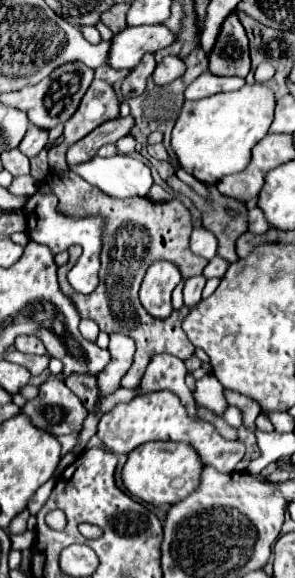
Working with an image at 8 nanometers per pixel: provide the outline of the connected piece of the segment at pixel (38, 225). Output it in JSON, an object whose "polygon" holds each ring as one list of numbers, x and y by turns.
{"polygon":[[34,193,28,203,24,205,24,211,26,211,26,219,28,219,28,235,32,241,36,243,44,243,50,247,50,251,54,255,58,255,60,251,66,251,68,247,72,245,82,245,84,253,80,257,80,279,72,279,72,287,80,293,90,293,96,289,98,285,98,269,100,269,100,229,102,229,102,217,96,215,96,217,86,217,86,219,70,219,70,217,64,217,56,211,56,203,58,199,54,195,40,195,40,193]]}

